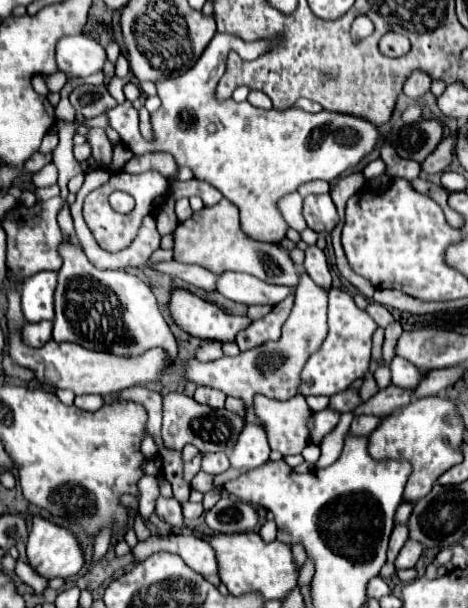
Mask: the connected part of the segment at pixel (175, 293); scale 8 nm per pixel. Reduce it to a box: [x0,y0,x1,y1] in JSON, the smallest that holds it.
[169,289,251,341]

